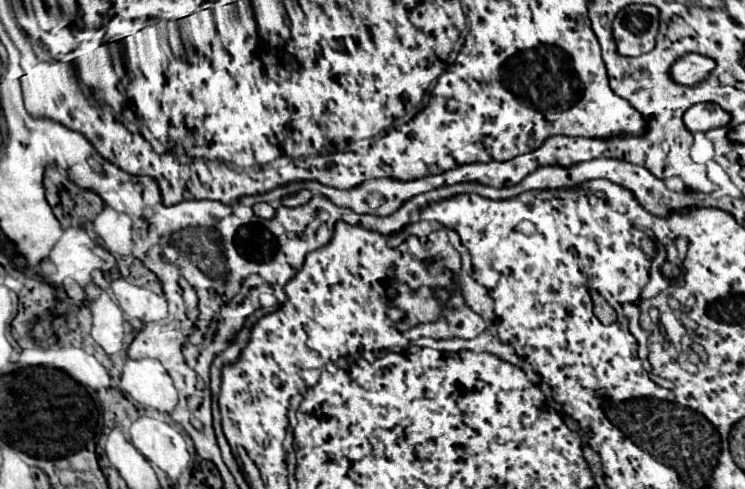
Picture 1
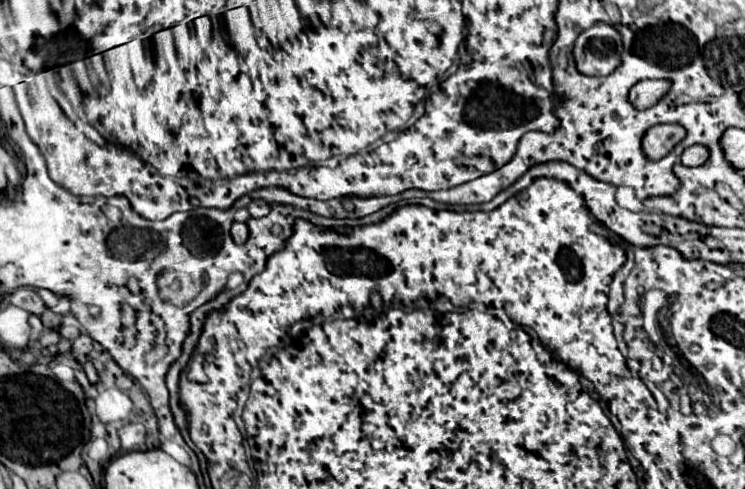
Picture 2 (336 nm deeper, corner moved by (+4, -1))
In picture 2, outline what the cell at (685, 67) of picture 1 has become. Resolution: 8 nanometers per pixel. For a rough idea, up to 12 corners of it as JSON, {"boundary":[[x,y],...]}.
{"boundary":[[644,79],[632,87],[638,109],[652,107],[668,93],[668,79]]}

